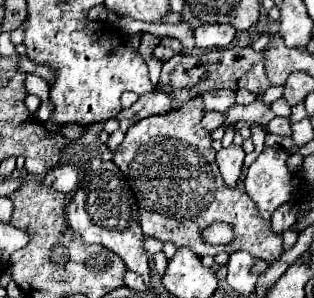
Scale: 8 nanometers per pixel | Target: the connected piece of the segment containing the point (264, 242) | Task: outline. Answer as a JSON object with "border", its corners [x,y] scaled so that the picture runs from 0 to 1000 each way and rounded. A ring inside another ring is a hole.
{"border":[[[637,326],[586,346],[561,379],[465,393],[427,413],[376,507],[363,513],[363,547],[408,594],[446,701],[446,762],[459,795],[497,795],[510,809],[541,809],[567,836],[605,829],[631,862],[682,862],[707,842],[790,842],[803,862],[847,883],[879,883],[898,836],[898,789],[860,775],[860,742],[841,742],[815,715],[815,681],[771,641],[713,621],[694,554],[688,507],[675,500],[669,446],[637,419],[650,393],[650,346]],[[675,748],[726,748],[752,782],[752,809],[726,822],[662,822],[643,775]]]}

